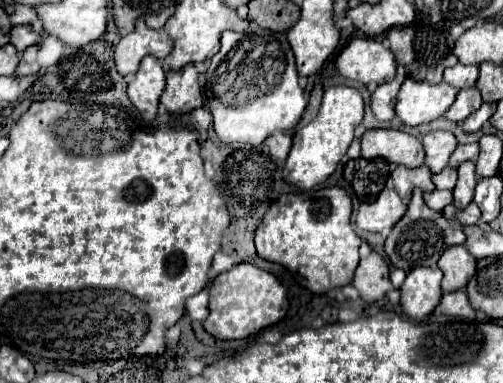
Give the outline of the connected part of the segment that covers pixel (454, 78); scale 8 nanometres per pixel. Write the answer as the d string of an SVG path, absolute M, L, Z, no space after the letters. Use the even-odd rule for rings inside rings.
M456 64L448 70L444 70L444 82L448 82L450 86L454 86L456 90L462 88L472 88L478 80L478 66L464 66L464 64Z

